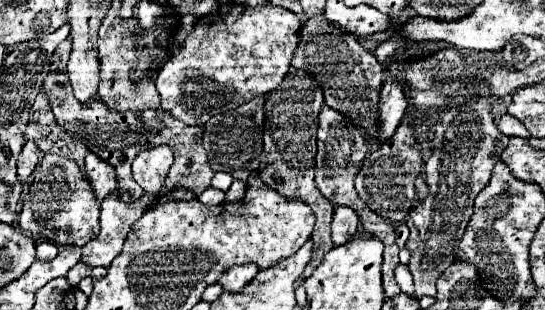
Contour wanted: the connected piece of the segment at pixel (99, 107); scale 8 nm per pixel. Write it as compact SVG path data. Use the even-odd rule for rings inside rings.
M66 39L58 45L58 49L52 55L56 61L52 61L50 71L44 79L44 91L46 91L48 103L52 107L52 113L58 121L58 125L62 127L62 131L66 131L74 141L80 141L82 145L86 145L88 151L92 151L94 155L98 155L102 161L110 163L116 169L118 193L120 193L122 201L134 203L144 195L144 189L132 179L130 163L140 151L160 145L160 143L166 143L174 151L176 161L170 171L170 179L164 183L164 187L156 195L156 201L152 205L148 205L148 209L152 209L156 205L164 205L168 201L198 199L200 193L210 187L210 181L214 177L214 171L208 163L208 157L206 157L206 151L202 145L202 129L198 129L198 139L190 139L192 137L192 135L188 135L190 127L174 121L174 117L170 117L170 113L162 113L160 109L158 109L158 113L146 111L142 117L134 117L134 113L110 113L100 101L86 103L86 105L76 101L76 97L72 93L72 85L68 83L68 73L66 73L70 47L72 47L70 39Z

